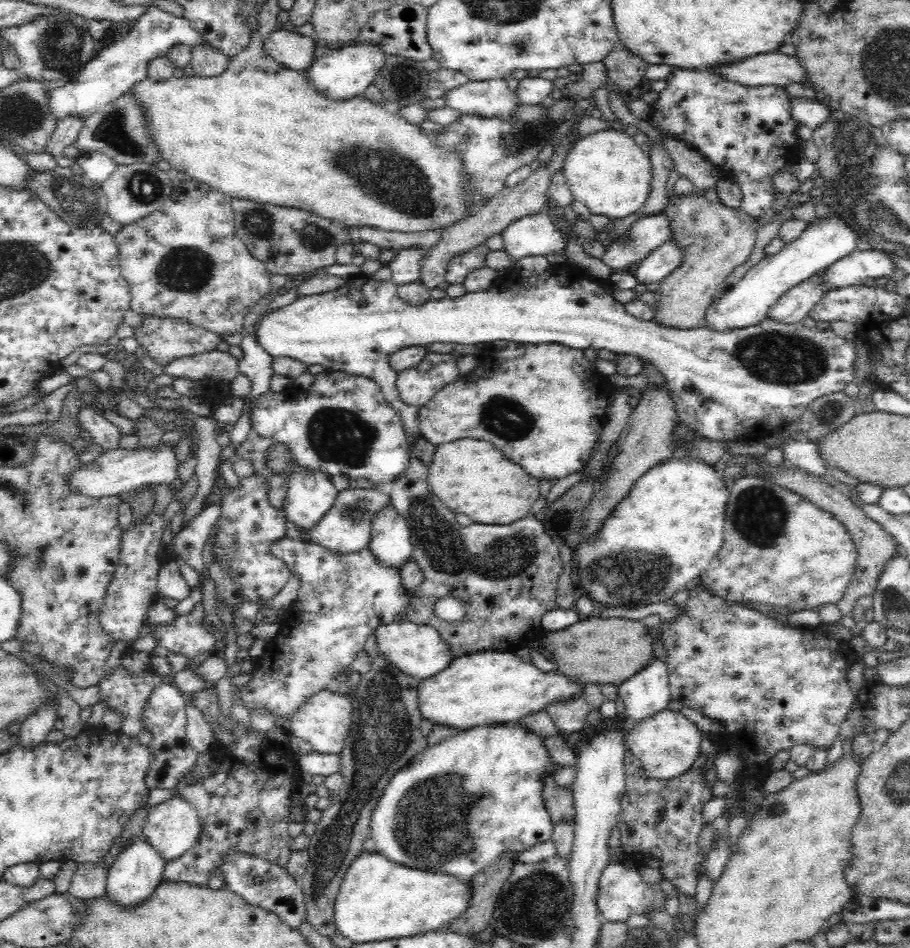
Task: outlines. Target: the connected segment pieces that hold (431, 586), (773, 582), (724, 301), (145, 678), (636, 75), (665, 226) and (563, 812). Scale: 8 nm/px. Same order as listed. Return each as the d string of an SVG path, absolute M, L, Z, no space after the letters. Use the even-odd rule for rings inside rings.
M418 458L408 460L408 468L391 483L388 495L391 508L404 517L411 526L413 557L425 574L425 579L411 592L405 620L431 626L439 631L443 643L455 657L474 654L480 650L516 650L518 644L535 642L540 636L540 618L556 606L556 589L563 573L564 565L558 552L557 540L546 532L544 523L532 515L507 525L485 525L473 523L460 526L456 517L432 494L428 482L428 467ZM444 596L459 598L466 607L467 614L461 621L448 623L434 615L432 606Z
M743 476L729 490L722 550L699 578L716 597L738 603L767 604L793 614L839 602L852 580L856 556L851 535L843 523L827 511L819 510L803 496L764 478Z
M837 214L824 218L823 221L816 220L814 224L808 224L796 240L786 243L776 254L768 254L756 265L752 266L742 279L726 292L714 300L705 312L704 326L717 331L731 331L736 328L756 326L762 319L766 318L769 308L779 299L787 290L800 284L814 274L820 273L820 270L826 266L834 264L840 258L848 256L850 252L857 249L857 244L861 241L859 235L852 230L847 222L844 222Z
M118 668L110 678L101 678L100 696L112 710L122 714L122 734L133 740L143 730L142 712L152 689L166 679L159 674L148 673L132 677L124 668Z
M626 47L614 49L604 58L603 63L608 69L608 90L612 89L613 84L617 84L621 86L620 90L623 90L625 95L631 88L638 86L649 66L642 57Z
M662 215L639 217L622 240L606 248L602 260L613 271L644 260L657 246L670 238L670 221Z
M548 774L542 787L542 793L553 823L555 825L570 823L570 825L574 826L576 809L573 792L564 787L557 789L554 775Z

